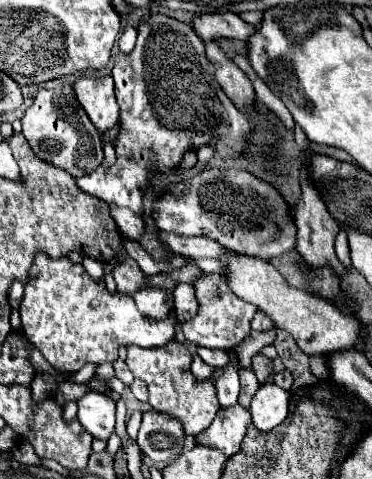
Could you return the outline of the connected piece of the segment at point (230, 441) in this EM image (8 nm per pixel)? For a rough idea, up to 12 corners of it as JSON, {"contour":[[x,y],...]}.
{"contour":[[236,404],[218,410],[196,440],[226,456],[240,450],[250,412]]}

